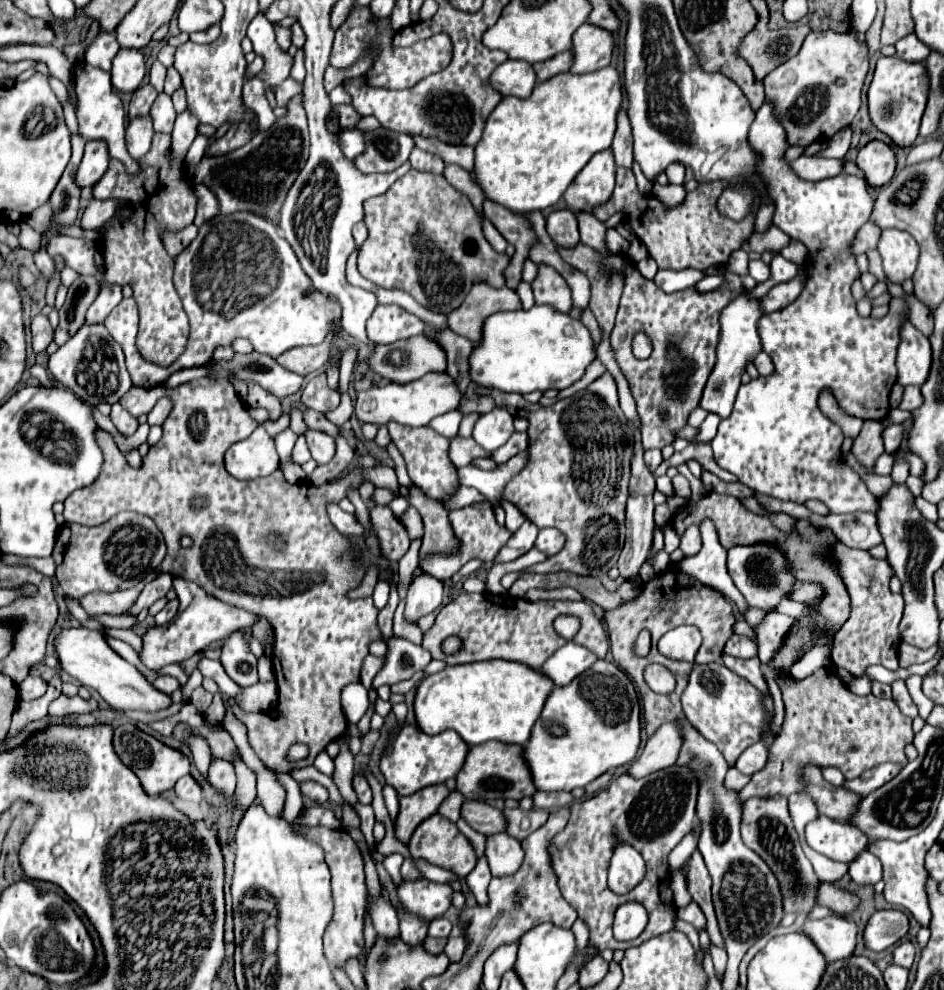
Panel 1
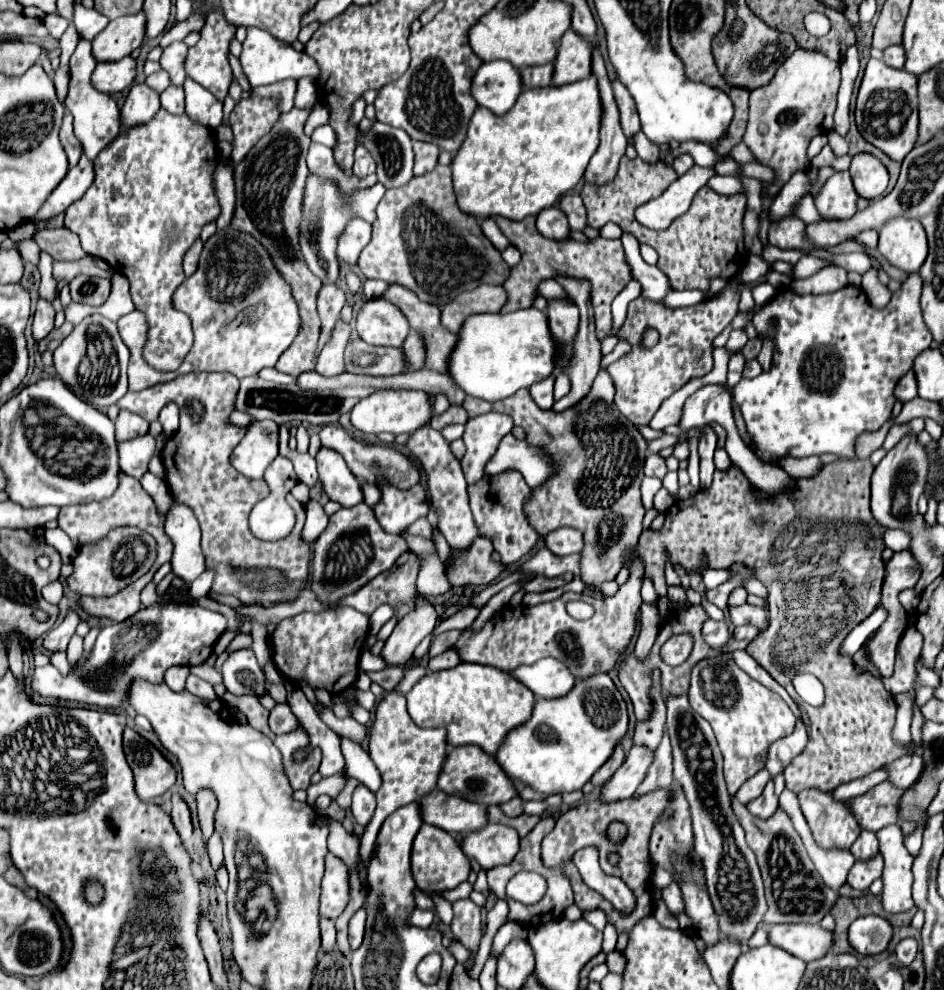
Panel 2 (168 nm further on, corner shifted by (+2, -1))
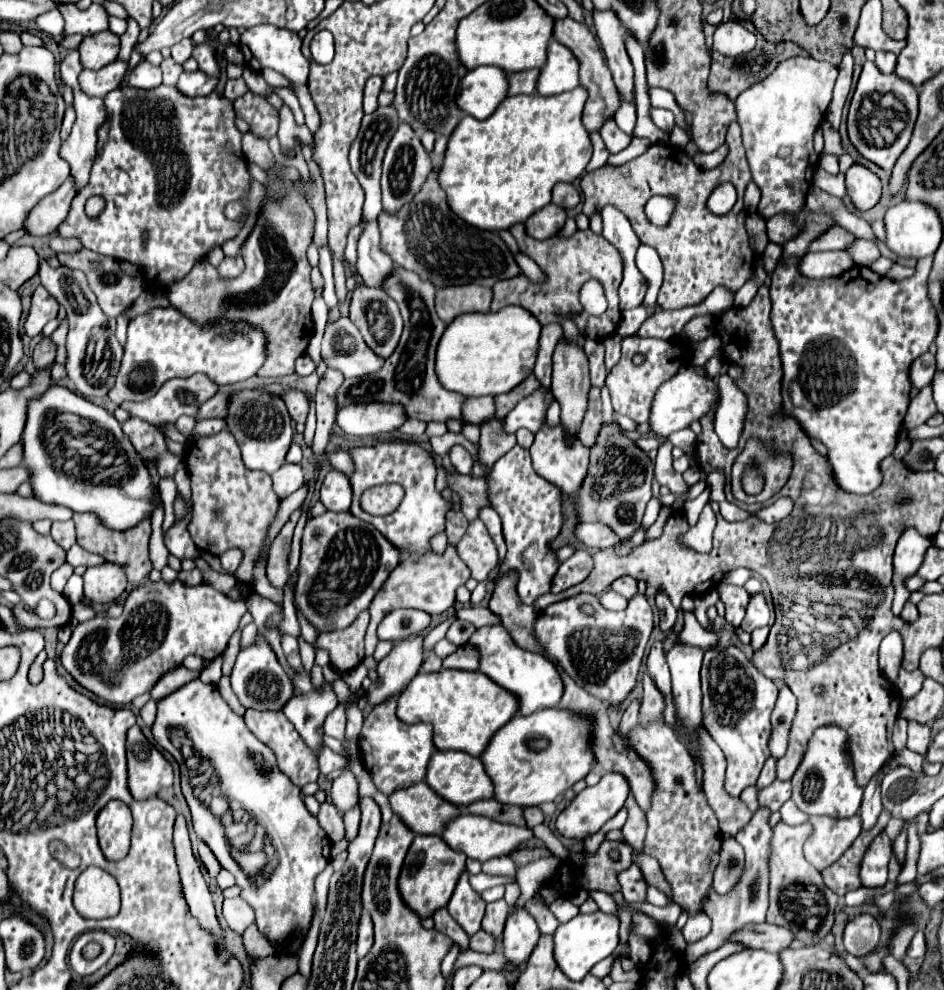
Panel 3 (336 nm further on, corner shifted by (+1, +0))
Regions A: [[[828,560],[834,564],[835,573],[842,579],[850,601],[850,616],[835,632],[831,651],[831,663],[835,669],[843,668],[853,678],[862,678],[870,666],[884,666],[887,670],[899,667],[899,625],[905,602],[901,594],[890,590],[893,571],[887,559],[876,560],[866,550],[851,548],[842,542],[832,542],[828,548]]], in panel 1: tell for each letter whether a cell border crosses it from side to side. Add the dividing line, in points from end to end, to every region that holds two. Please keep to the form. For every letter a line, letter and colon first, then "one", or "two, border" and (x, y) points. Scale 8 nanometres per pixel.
A: one

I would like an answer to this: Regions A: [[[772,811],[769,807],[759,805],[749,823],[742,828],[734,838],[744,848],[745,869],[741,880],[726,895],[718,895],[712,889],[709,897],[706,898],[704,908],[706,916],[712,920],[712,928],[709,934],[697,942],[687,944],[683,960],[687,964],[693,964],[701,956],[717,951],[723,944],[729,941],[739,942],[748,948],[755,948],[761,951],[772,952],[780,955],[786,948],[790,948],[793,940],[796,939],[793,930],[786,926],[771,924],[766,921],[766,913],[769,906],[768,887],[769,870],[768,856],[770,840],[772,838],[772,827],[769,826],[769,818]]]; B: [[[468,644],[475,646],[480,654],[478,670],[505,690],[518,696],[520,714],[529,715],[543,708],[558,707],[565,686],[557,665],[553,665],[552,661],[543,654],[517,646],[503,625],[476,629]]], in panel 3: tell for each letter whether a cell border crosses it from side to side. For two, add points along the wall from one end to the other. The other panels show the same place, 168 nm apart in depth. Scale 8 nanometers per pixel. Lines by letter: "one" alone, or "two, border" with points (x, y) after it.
A: two, border (766, 921), (744, 925), (730, 940)
B: one

